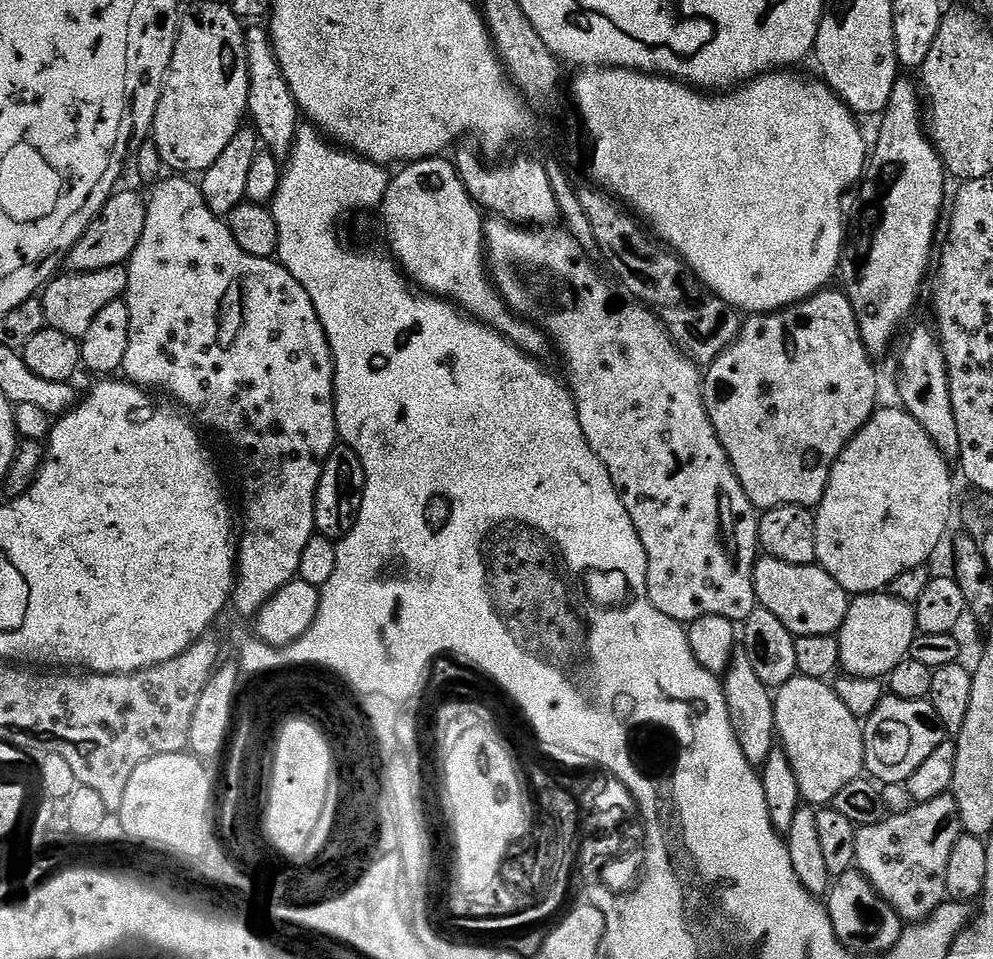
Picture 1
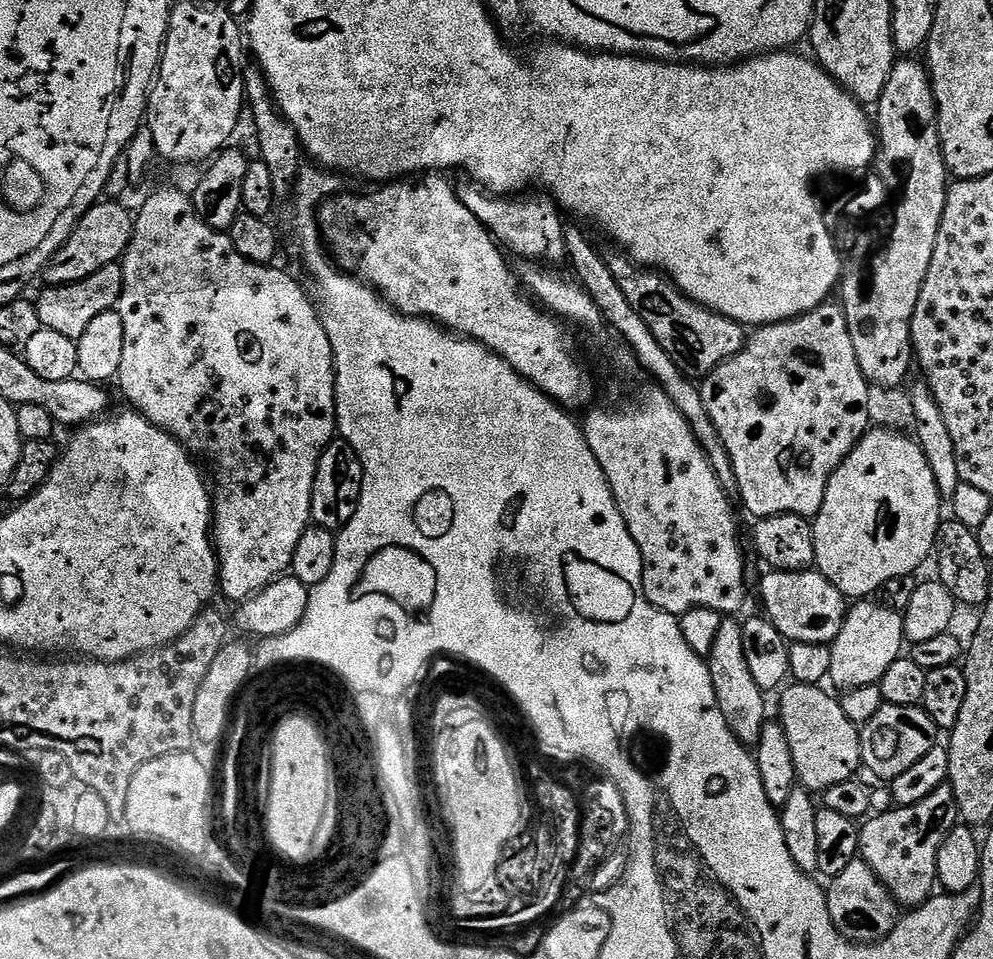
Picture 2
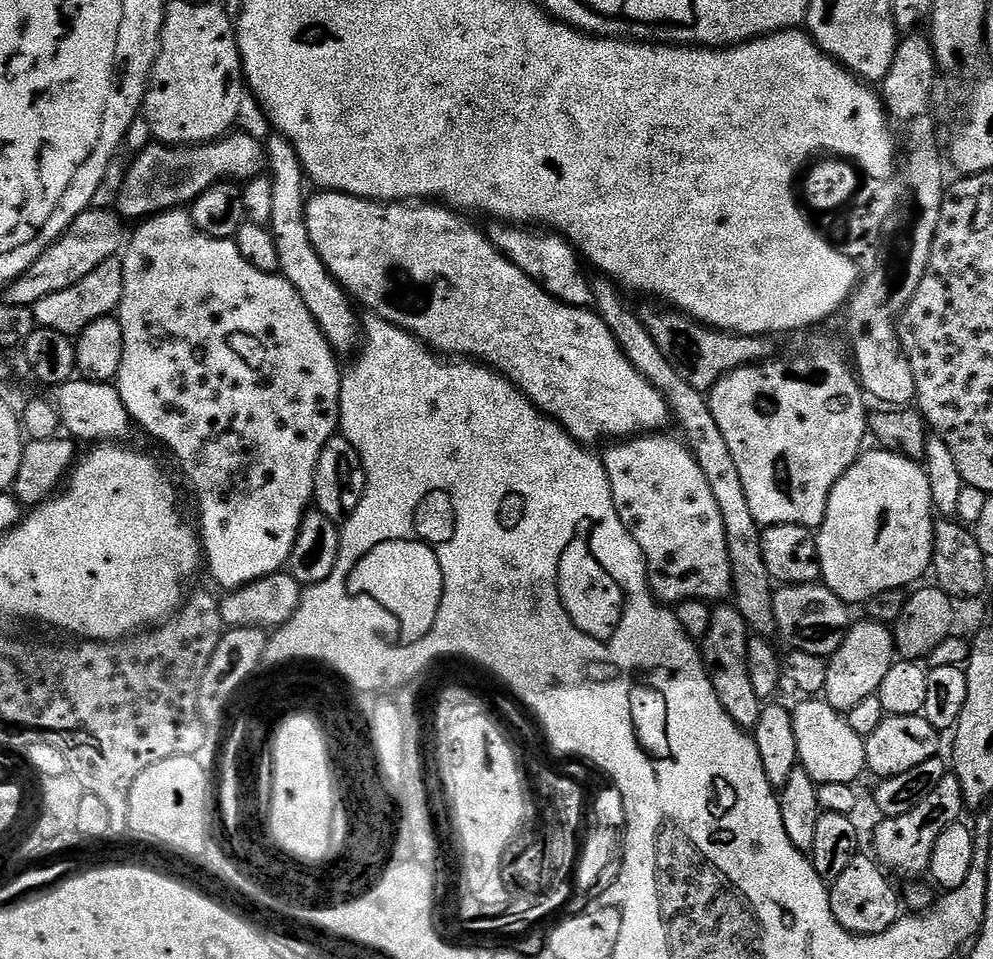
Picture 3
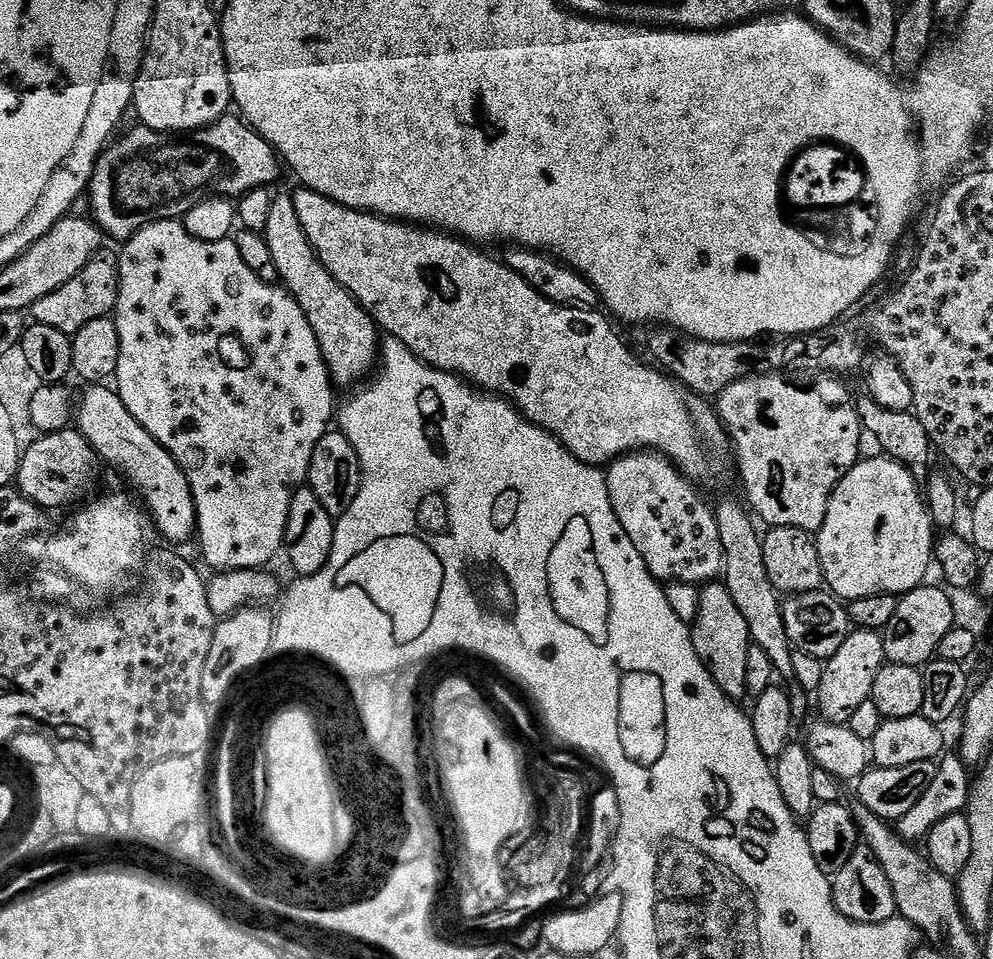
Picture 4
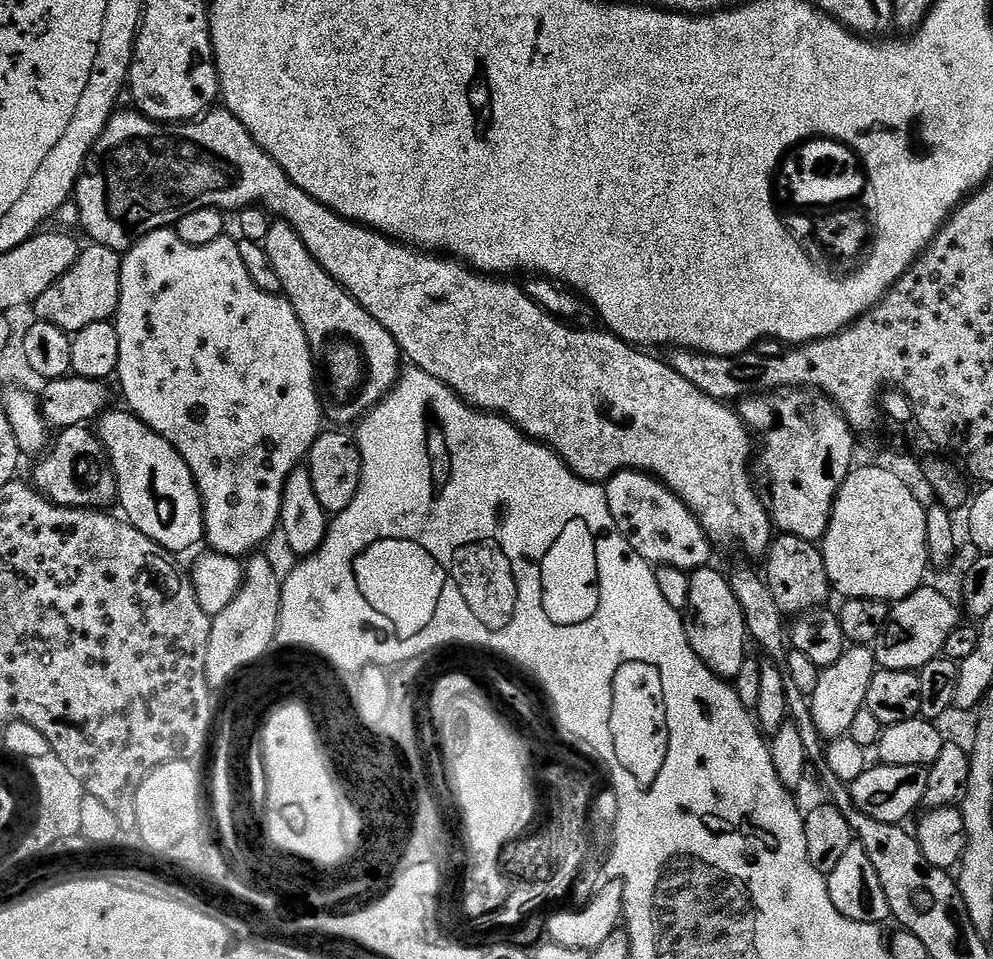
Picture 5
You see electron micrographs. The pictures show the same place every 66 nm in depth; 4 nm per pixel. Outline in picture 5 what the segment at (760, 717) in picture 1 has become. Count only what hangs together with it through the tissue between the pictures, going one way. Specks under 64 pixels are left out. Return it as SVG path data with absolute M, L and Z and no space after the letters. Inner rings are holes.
M712 567L698 568L688 577L688 613L684 629L688 635L688 645L692 647L694 654L698 654L698 658L715 676L732 682L735 681L738 670L742 670L742 662L749 659L750 637L742 606L735 597L729 577Z

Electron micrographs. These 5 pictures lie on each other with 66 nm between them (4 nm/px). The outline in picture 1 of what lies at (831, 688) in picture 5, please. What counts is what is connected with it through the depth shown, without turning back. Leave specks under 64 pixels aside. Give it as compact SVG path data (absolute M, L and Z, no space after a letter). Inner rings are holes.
M887 591L866 592L857 595L848 605L848 613L838 633L840 641L840 668L849 676L884 680L902 661L909 659L908 651L918 635L916 609L911 604L894 598Z

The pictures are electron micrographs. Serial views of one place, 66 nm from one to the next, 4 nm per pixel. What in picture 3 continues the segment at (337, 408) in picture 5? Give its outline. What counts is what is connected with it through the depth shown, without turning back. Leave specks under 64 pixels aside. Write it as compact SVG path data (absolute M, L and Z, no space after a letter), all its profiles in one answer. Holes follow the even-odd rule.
M272 134L266 140L266 172L272 177L274 186L274 214L272 215L272 237L274 246L278 246L279 275L284 276L298 290L302 302L306 302L306 310L318 322L322 334L328 340L333 353L348 352L357 347L362 336L362 324L356 321L356 312L353 301L347 292L326 270L322 258L314 250L310 242L310 230L306 230L304 205L306 203L306 177L304 167L298 158L298 150L294 150L286 137Z

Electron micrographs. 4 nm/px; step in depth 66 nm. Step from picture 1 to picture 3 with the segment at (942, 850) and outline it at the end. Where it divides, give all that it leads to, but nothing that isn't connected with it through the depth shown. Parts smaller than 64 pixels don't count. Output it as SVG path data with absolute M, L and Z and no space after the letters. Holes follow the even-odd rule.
M945 774L942 782L931 788L913 808L906 810L906 814L889 816L883 821L885 824L877 826L876 833L872 836L871 851L885 869L912 876L908 878L923 877L920 875L928 872L930 854L934 854L934 842L938 842L938 834L942 834L946 826L957 823L963 817L960 816L963 812L966 812L966 805L962 782L958 782L954 774Z

